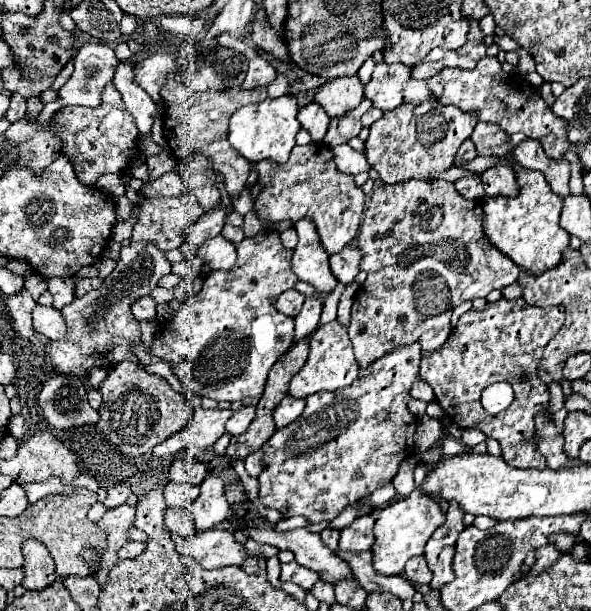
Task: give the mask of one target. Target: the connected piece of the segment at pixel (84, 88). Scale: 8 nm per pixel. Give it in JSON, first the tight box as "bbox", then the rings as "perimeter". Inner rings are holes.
{"bbox":[37,43,119,127],"perimeter":[[[87,43],[83,47],[79,47],[73,55],[73,65],[75,65],[75,71],[71,75],[71,79],[59,89],[59,99],[53,101],[53,103],[47,103],[43,107],[43,115],[37,117],[37,123],[41,127],[45,127],[49,123],[49,117],[53,115],[55,109],[59,109],[61,105],[85,105],[85,107],[93,107],[93,105],[99,105],[99,95],[103,91],[103,85],[107,81],[113,79],[113,73],[115,73],[115,65],[119,65],[115,53],[111,47],[103,45],[103,43]]]}

